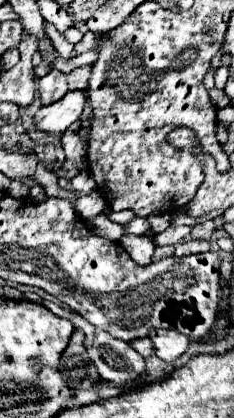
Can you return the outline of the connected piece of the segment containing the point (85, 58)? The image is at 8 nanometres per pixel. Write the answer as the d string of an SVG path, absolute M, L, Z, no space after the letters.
M89 50L80 54L80 56L76 56L76 58L72 58L69 61L62 60L62 58L58 58L58 64L60 64L60 68L78 68L78 66L82 66L84 64L93 64L98 58L98 50Z

